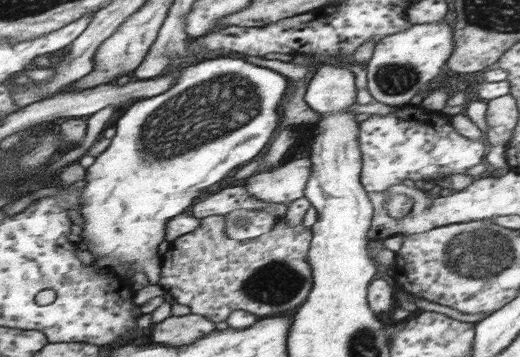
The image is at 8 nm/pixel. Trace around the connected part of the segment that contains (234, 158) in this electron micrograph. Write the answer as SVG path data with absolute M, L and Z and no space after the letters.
M213 58L213 60L205 60L205 62L199 62L195 66L189 66L189 68L183 68L179 72L179 76L175 78L175 84L163 92L153 96L153 98L147 98L147 100L141 100L137 104L133 104L125 116L122 116L117 122L117 134L112 139L111 145L108 149L101 153L97 159L97 162L87 169L87 181L88 185L83 188L84 198L82 203L84 208L81 210L81 214L85 218L83 224L83 236L87 238L89 244L83 244L85 250L91 250L95 256L101 256L97 258L97 266L101 270L101 274L109 274L109 277L123 277L127 278L126 272L128 270L134 270L135 272L144 272L149 279L150 284L158 284L161 281L161 257L158 256L159 244L166 238L166 225L173 220L175 216L178 216L187 210L195 198L199 198L204 192L205 188L209 188L211 184L217 184L219 180L225 179L225 176L245 162L249 163L249 160L253 160L271 140L275 128L279 126L279 102L281 98L284 98L285 90L287 90L287 77L283 78L282 74L275 72L272 68L263 68L251 64L251 62L245 62L241 58Z

